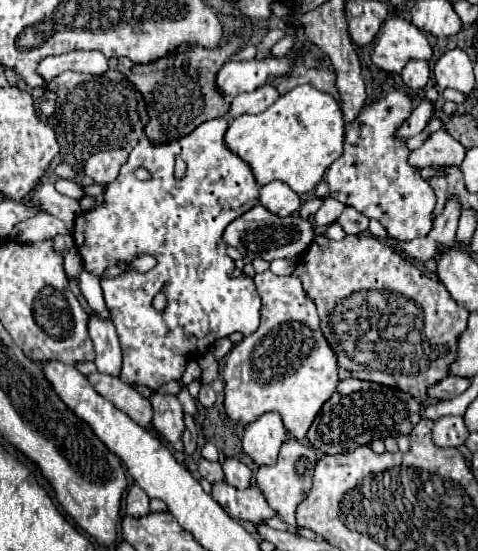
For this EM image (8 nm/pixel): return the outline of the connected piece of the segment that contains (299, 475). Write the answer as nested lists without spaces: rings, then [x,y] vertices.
[[[294,438],[286,440],[280,448],[280,456],[278,462],[274,466],[260,466],[256,472],[256,484],[262,490],[266,502],[276,510],[276,514],[280,516],[282,522],[288,522],[290,526],[298,528],[294,512],[298,508],[298,504],[306,498],[306,494],[310,492],[312,486],[312,472],[316,466],[316,450],[310,444],[298,442]]]

